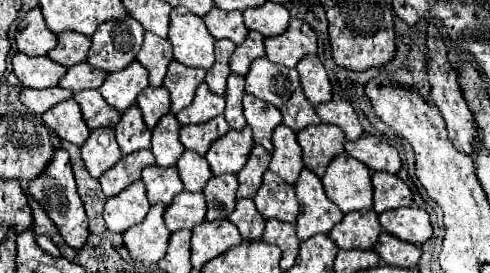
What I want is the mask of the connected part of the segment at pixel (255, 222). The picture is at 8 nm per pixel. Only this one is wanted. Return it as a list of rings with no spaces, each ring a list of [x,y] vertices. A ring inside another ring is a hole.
[[[239,199],[235,211],[229,215],[229,219],[239,227],[241,237],[245,241],[261,239],[263,229],[265,229],[265,219],[257,211],[253,199]]]

